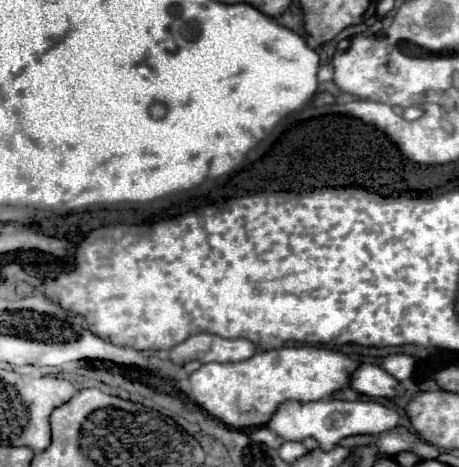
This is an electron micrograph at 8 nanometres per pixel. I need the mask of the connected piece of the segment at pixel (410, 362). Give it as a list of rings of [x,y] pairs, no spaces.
[[[392,353],[380,359],[380,367],[392,377],[396,377],[398,381],[410,379],[416,371],[416,365],[418,365],[418,359],[412,355],[404,355],[404,353]]]

